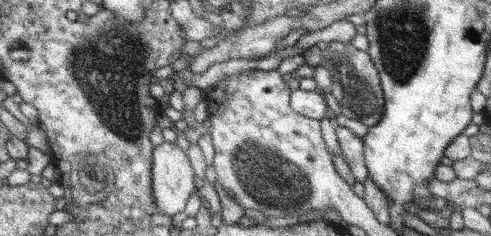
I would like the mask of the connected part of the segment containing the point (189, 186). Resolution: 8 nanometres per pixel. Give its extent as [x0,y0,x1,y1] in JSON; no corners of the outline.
[151,142,195,216]

